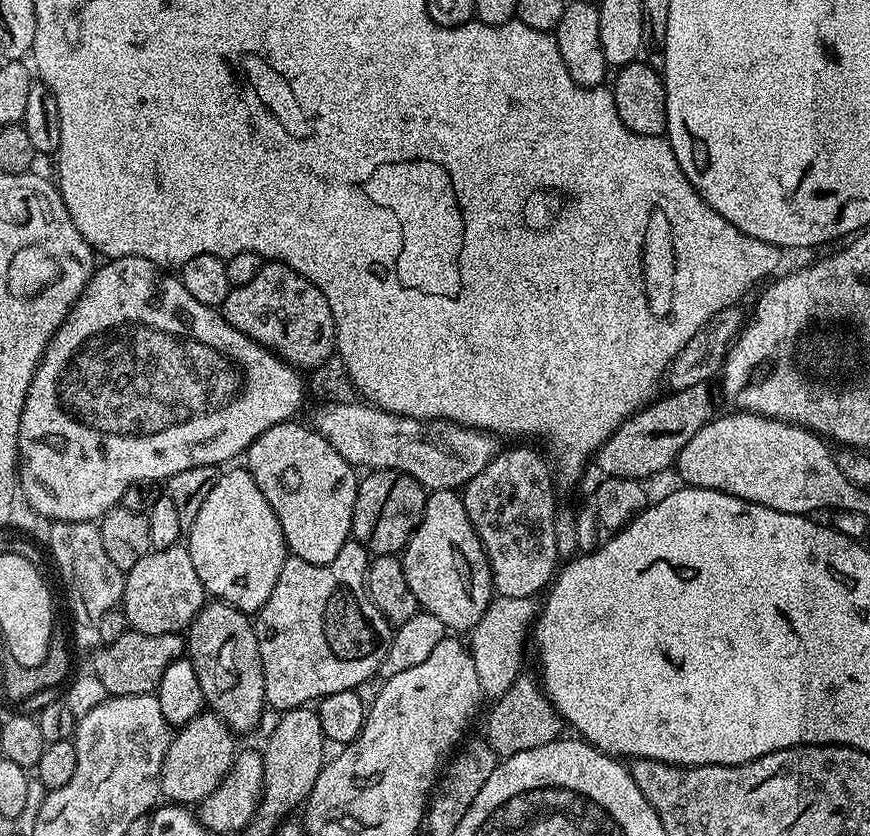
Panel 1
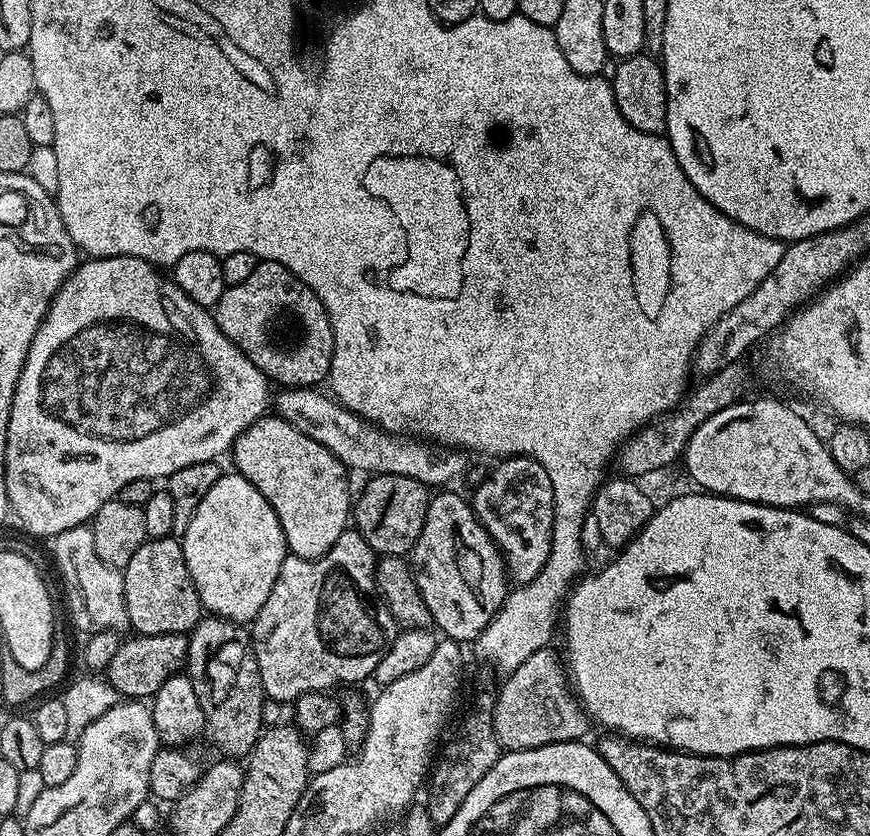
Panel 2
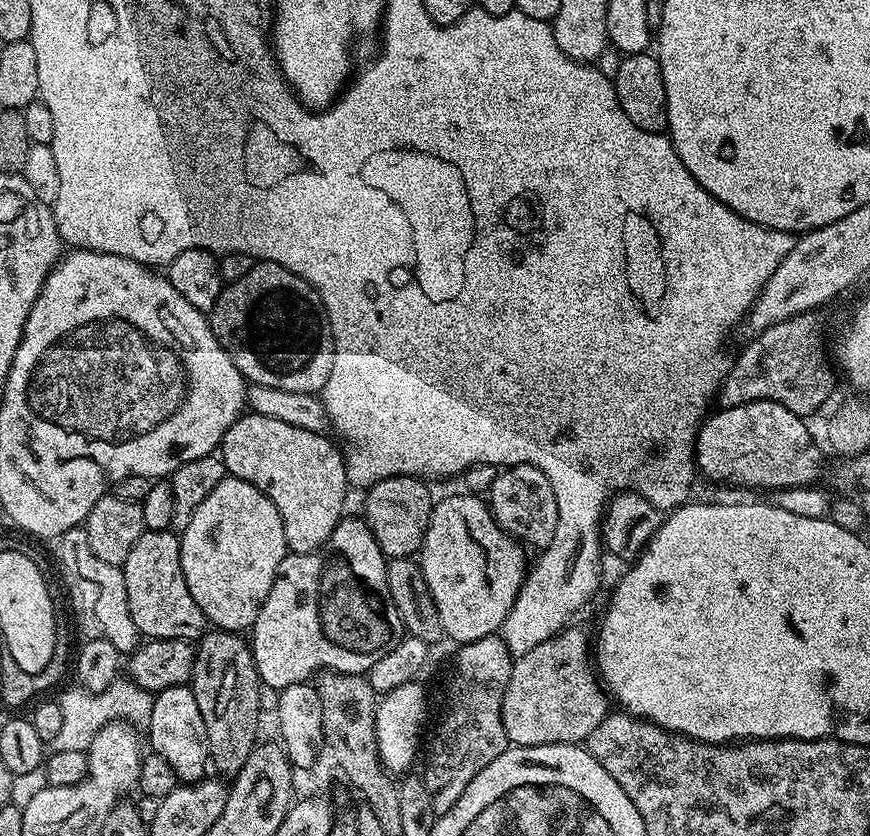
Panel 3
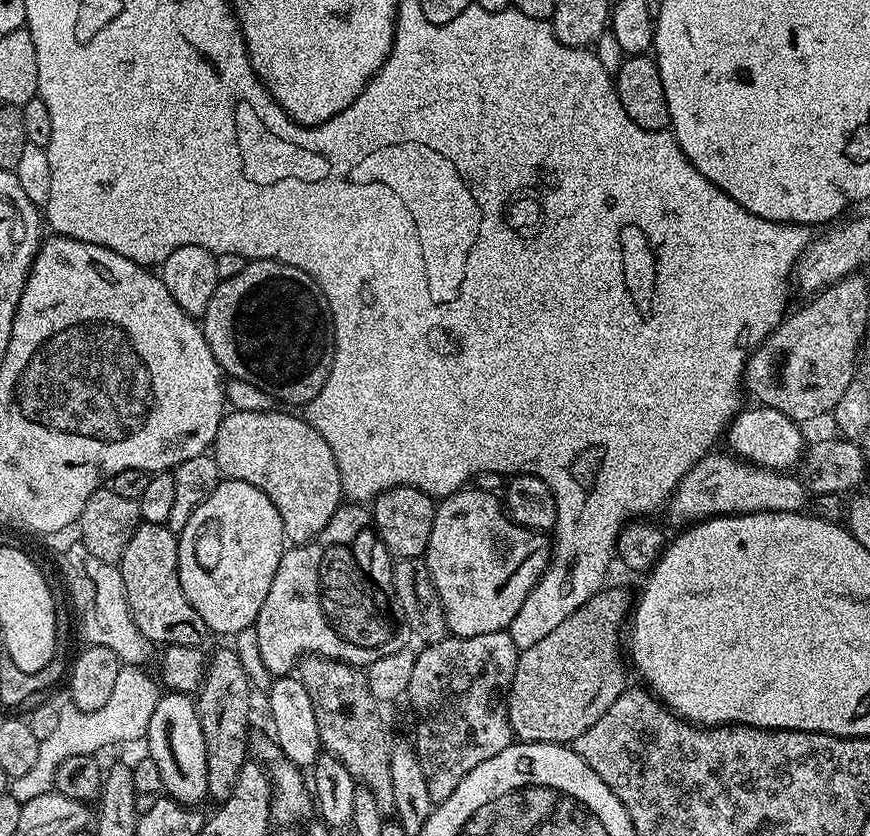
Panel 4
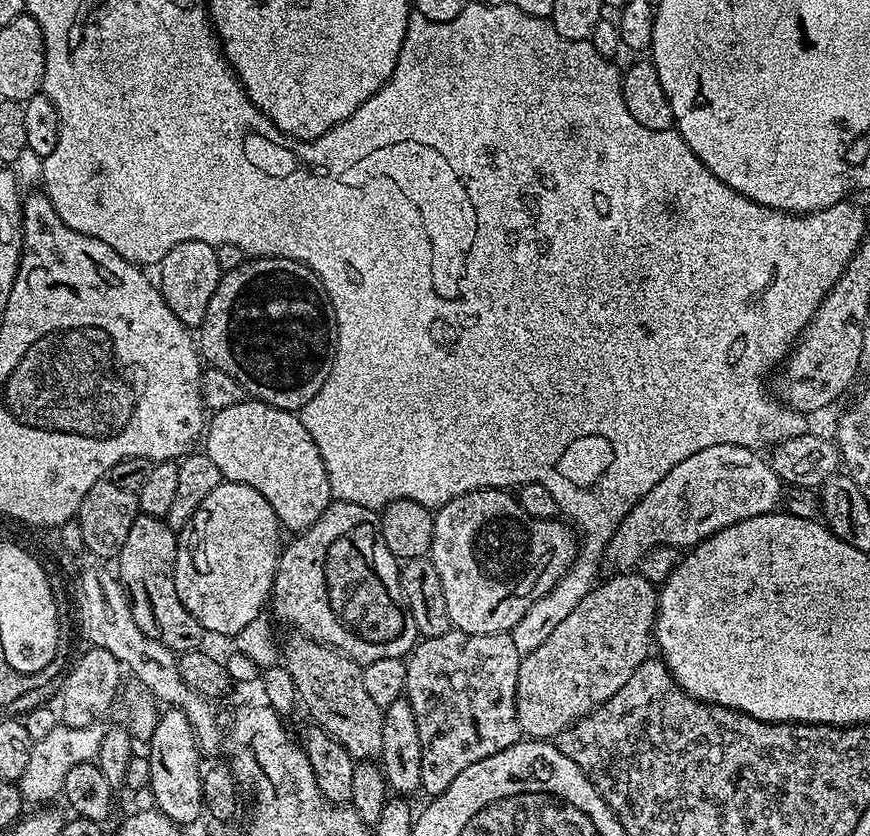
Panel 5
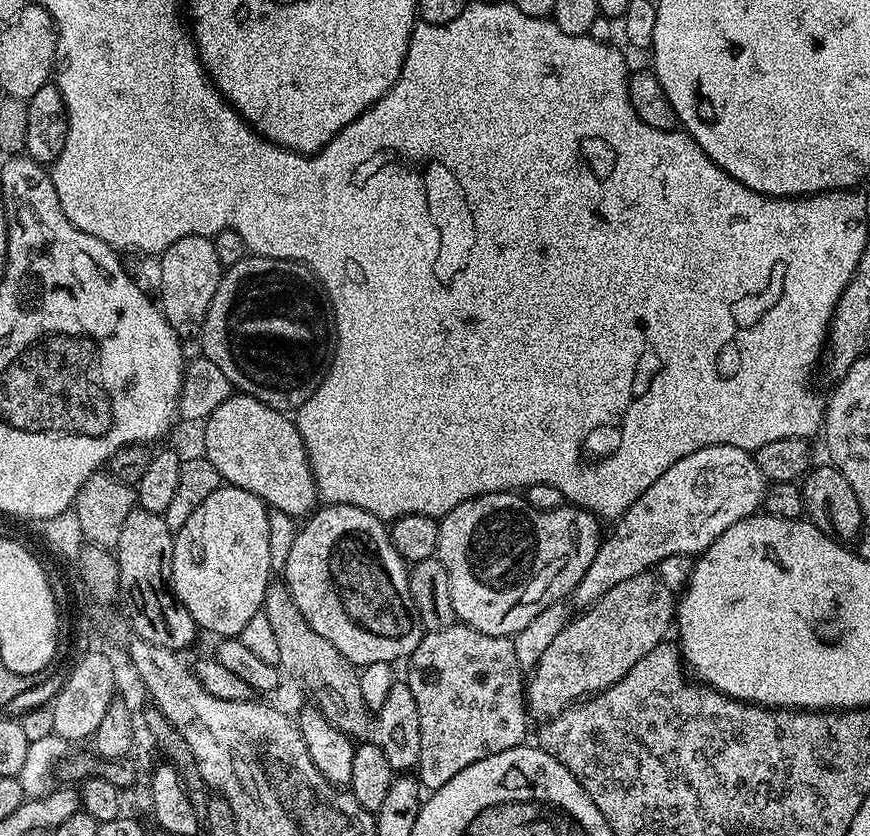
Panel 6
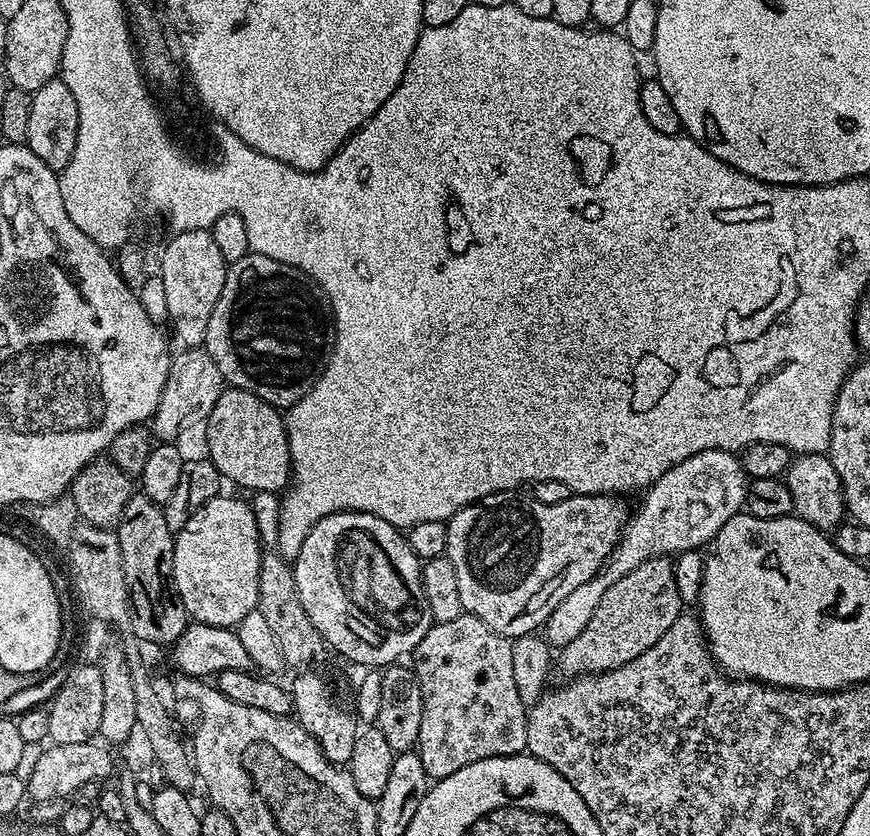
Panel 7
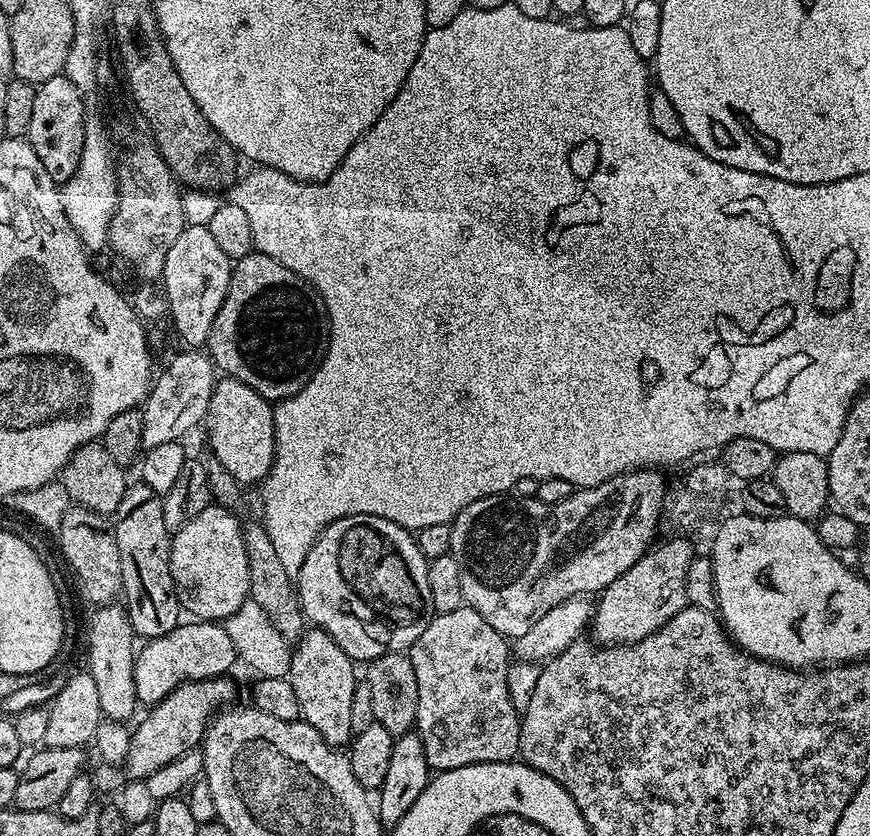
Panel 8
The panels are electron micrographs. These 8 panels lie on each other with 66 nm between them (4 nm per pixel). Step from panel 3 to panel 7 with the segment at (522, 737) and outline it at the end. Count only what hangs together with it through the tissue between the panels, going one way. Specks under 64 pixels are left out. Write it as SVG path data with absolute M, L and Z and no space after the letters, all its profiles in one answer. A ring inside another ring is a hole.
M654 556L630 570L626 578L618 578L618 582L602 594L602 602L598 602L598 610L594 610L590 622L586 622L586 630L559 649L558 668L560 664L564 678L621 668L626 662L638 658L638 654L650 650L650 646L674 626L682 614L682 605L672 566L669 557Z

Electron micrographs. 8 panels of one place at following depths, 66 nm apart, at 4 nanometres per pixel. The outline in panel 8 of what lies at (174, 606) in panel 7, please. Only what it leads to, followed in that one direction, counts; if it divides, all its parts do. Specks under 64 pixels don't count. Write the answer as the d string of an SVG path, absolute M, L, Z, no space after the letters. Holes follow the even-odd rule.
M142 482L129 483L122 502L114 513L114 529L121 558L122 600L128 609L132 631L148 640L164 636L182 623L180 599L176 597L170 570L172 536L162 519L164 501L161 493L150 490Z

